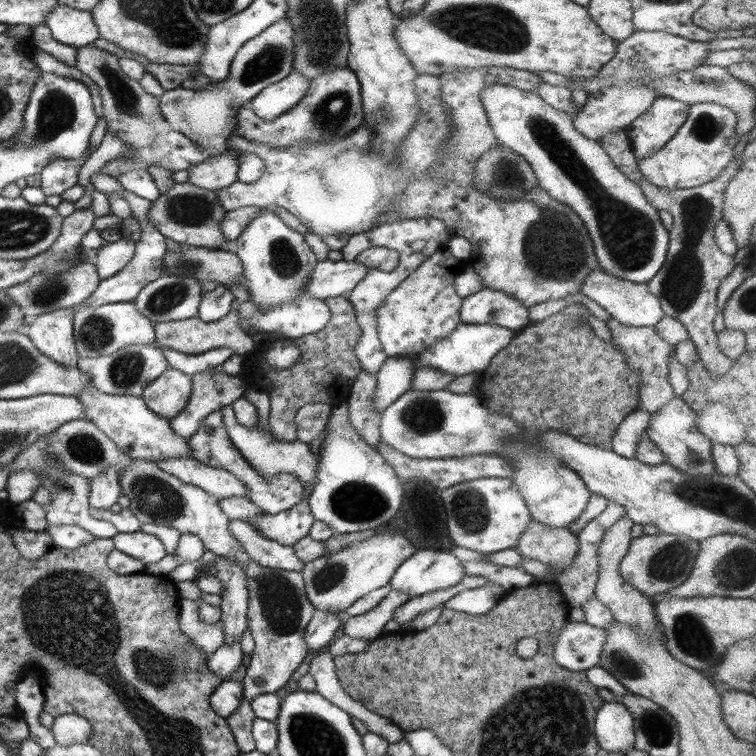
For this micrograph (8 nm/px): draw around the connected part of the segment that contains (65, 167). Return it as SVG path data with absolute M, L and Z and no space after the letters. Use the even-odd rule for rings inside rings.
M87 156L49 161L39 173L39 188L44 196L60 196L63 191L73 187L78 178L77 167L85 162Z

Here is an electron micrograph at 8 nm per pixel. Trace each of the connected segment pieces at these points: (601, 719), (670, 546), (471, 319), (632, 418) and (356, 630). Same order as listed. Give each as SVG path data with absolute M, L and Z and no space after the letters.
M605 702L597 710L593 734L602 750L625 754L634 742L633 718L620 702Z
M659 532L656 535L642 534L631 539L625 556L619 561L618 571L626 584L646 597L654 599L687 580L698 552L698 542L683 535Z
M482 288L462 299L459 320L465 324L495 324L513 332L531 321L527 308L521 306L521 302L489 288Z
M639 409L628 413L611 436L610 449L619 456L634 458L637 439L643 431L646 431L649 416L649 413Z
M390 589L371 610L344 618L344 634L357 639L365 639L367 643L373 642L384 634L383 626L391 618L391 612L395 610L395 607L403 604L410 597L409 593Z

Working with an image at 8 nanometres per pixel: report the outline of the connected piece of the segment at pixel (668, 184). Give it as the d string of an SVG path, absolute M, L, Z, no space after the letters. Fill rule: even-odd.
M713 102L689 105L687 118L673 137L656 154L636 159L637 168L645 180L657 187L683 189L701 186L713 180L734 156L735 123L735 113L726 106Z

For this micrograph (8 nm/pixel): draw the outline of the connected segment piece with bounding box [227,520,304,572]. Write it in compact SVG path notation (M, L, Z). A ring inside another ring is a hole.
M229 520L227 530L241 544L249 560L253 560L260 568L300 572L304 566L303 561L295 556L292 546L281 545L255 533L247 521Z

